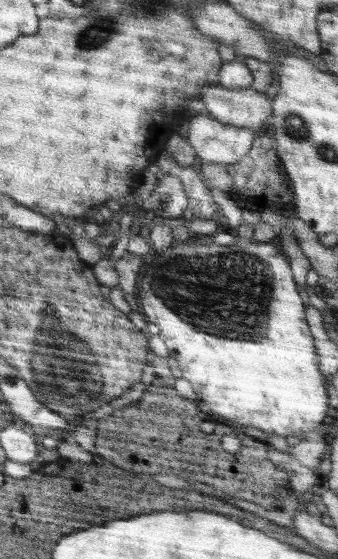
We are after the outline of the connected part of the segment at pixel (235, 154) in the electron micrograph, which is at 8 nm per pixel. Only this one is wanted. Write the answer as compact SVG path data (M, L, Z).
M204 113L187 122L187 140L198 161L232 165L242 161L254 145L256 133L251 129L222 124Z

